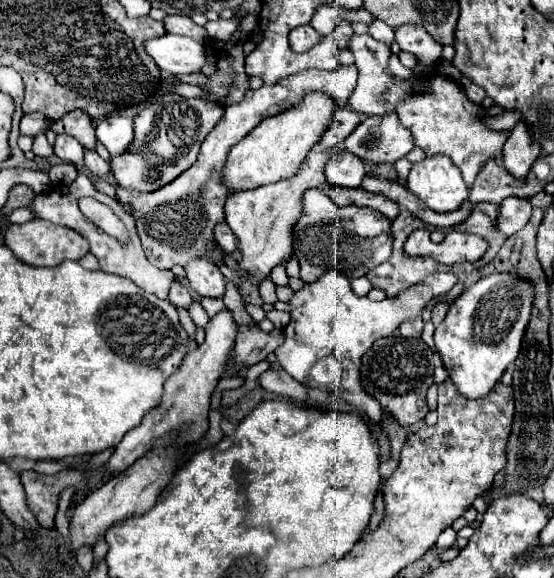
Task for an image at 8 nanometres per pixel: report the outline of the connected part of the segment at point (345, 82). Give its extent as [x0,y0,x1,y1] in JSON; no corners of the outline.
[117,66,357,270]

